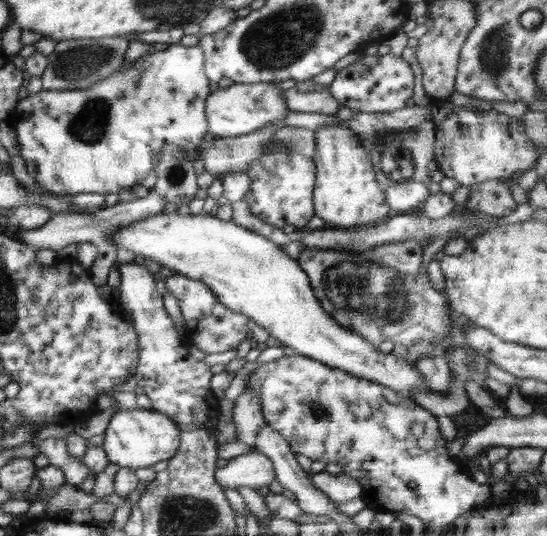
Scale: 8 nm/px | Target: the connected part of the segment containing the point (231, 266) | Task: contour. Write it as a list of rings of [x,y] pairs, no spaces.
[[[161,212],[117,229],[111,238],[117,244],[117,251],[124,248],[135,255],[149,257],[168,272],[207,284],[217,294],[219,302],[246,315],[252,325],[269,330],[271,337],[296,354],[379,382],[404,395],[413,388],[427,388],[416,365],[407,363],[405,358],[395,358],[392,353],[381,353],[361,335],[341,327],[329,317],[319,305],[307,273],[287,255],[284,247],[237,225],[233,220],[223,221],[206,213]]]

